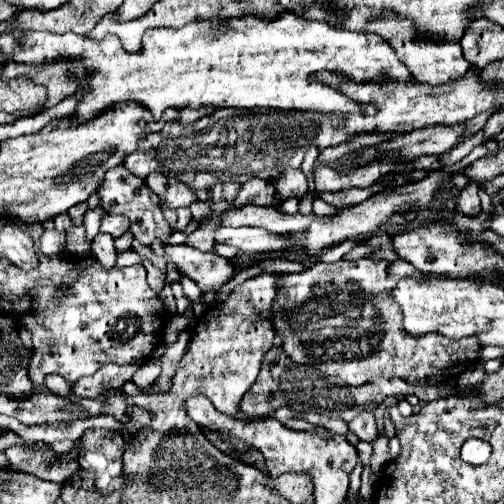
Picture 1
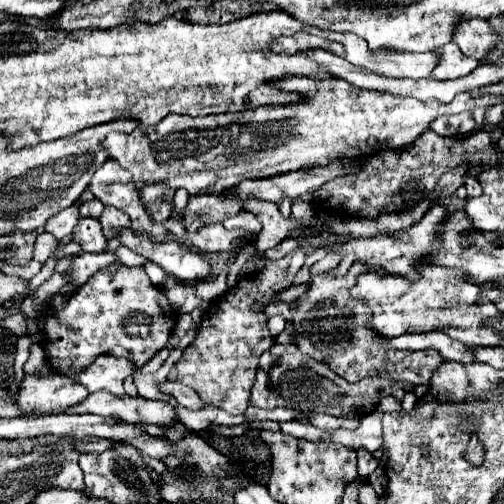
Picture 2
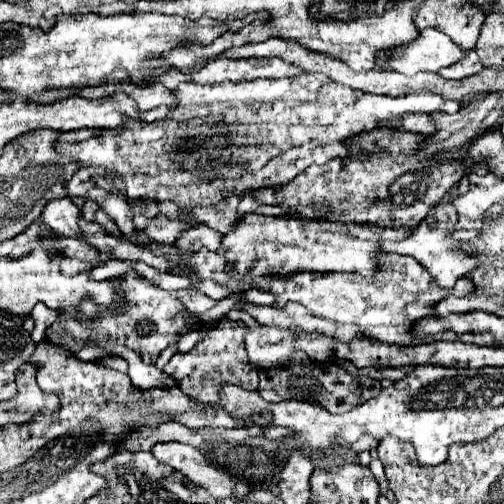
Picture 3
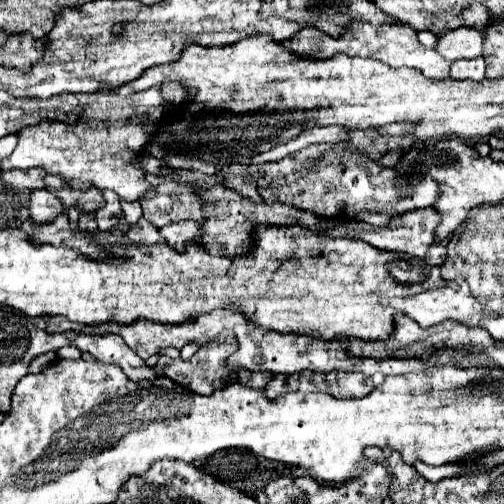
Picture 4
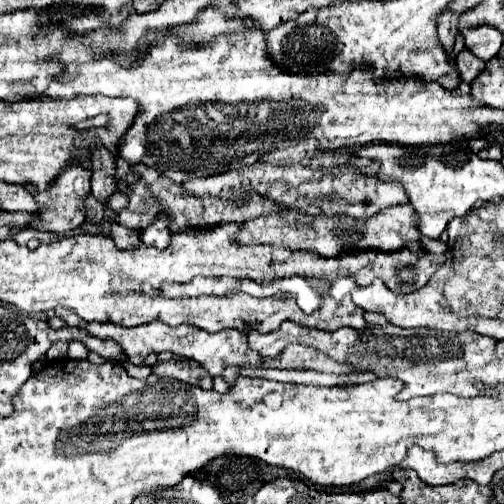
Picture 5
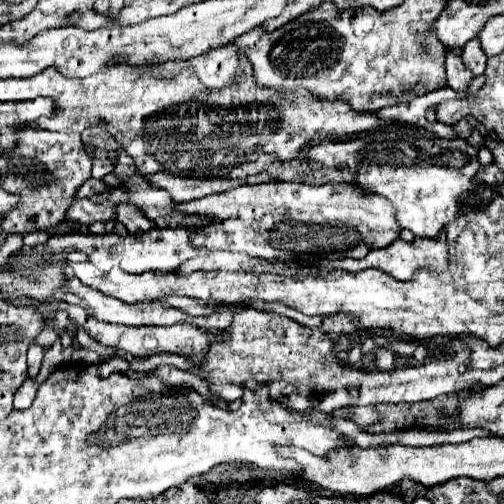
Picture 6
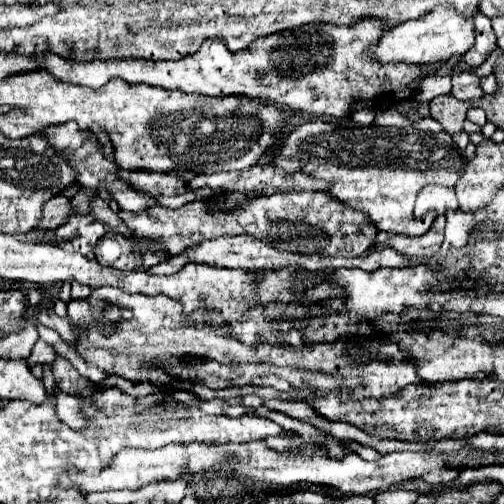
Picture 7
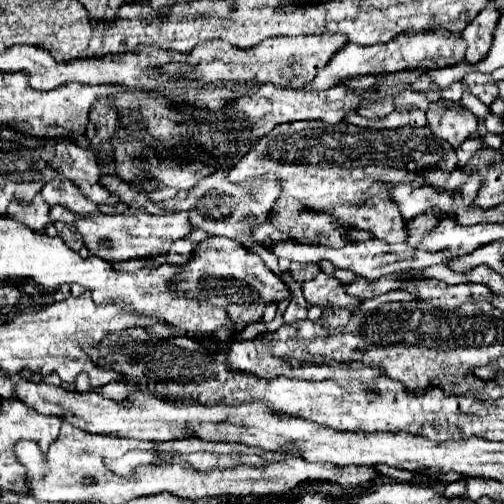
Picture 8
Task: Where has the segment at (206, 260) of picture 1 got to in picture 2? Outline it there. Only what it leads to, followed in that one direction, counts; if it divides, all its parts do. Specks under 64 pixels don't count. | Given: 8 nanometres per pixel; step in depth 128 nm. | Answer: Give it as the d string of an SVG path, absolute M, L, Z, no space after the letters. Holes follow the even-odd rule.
M176 240L152 244L152 248L146 252L146 258L162 266L170 276L178 280L200 280L210 276L208 262L192 248Z

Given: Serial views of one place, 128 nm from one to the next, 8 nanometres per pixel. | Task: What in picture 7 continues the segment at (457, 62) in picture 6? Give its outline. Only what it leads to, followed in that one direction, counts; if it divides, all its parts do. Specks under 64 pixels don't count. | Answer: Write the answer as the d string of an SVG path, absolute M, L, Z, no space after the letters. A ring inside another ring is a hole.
M454 70L454 74L452 74L452 94L460 100L482 98L482 88L480 88L478 76L474 76L470 72Z

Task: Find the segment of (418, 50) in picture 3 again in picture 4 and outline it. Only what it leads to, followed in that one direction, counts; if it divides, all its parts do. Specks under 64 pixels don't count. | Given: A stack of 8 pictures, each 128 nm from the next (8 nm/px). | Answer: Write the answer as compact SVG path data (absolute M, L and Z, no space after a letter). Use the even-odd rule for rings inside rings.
M456 28L438 38L436 50L450 62L460 58L478 58L484 50L484 28Z

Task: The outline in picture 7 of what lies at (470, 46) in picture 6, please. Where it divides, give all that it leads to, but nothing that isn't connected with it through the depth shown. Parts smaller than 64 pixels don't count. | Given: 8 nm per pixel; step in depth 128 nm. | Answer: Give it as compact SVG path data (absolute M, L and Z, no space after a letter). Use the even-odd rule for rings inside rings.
M482 12L474 14L474 30L476 30L476 42L462 58L470 66L480 66L496 50L496 34L492 30L490 18Z

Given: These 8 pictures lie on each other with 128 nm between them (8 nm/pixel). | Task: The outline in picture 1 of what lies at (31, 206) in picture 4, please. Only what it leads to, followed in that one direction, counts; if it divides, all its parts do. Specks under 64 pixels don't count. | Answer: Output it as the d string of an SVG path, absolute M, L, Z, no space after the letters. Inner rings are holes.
M98 234L92 244L92 254L96 260L102 264L102 268L114 268L116 266L116 248L114 248L114 238L110 234Z

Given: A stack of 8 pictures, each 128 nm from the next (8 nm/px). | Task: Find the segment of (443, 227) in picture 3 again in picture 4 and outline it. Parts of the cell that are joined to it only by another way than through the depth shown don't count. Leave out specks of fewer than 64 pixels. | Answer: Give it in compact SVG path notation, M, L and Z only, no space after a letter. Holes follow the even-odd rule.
M420 208L420 210L410 210L410 212L404 212L404 214L392 216L388 220L388 224L380 226L380 228L374 228L366 222L344 222L344 224L336 224L332 228L320 230L318 234L324 236L324 238L356 238L356 240L368 242L370 246L380 248L380 250L402 252L402 254L420 258L428 264L442 264L444 258L446 258L444 248L432 248L432 244L436 242L434 228L438 226L438 222L440 222L440 214L434 208Z

